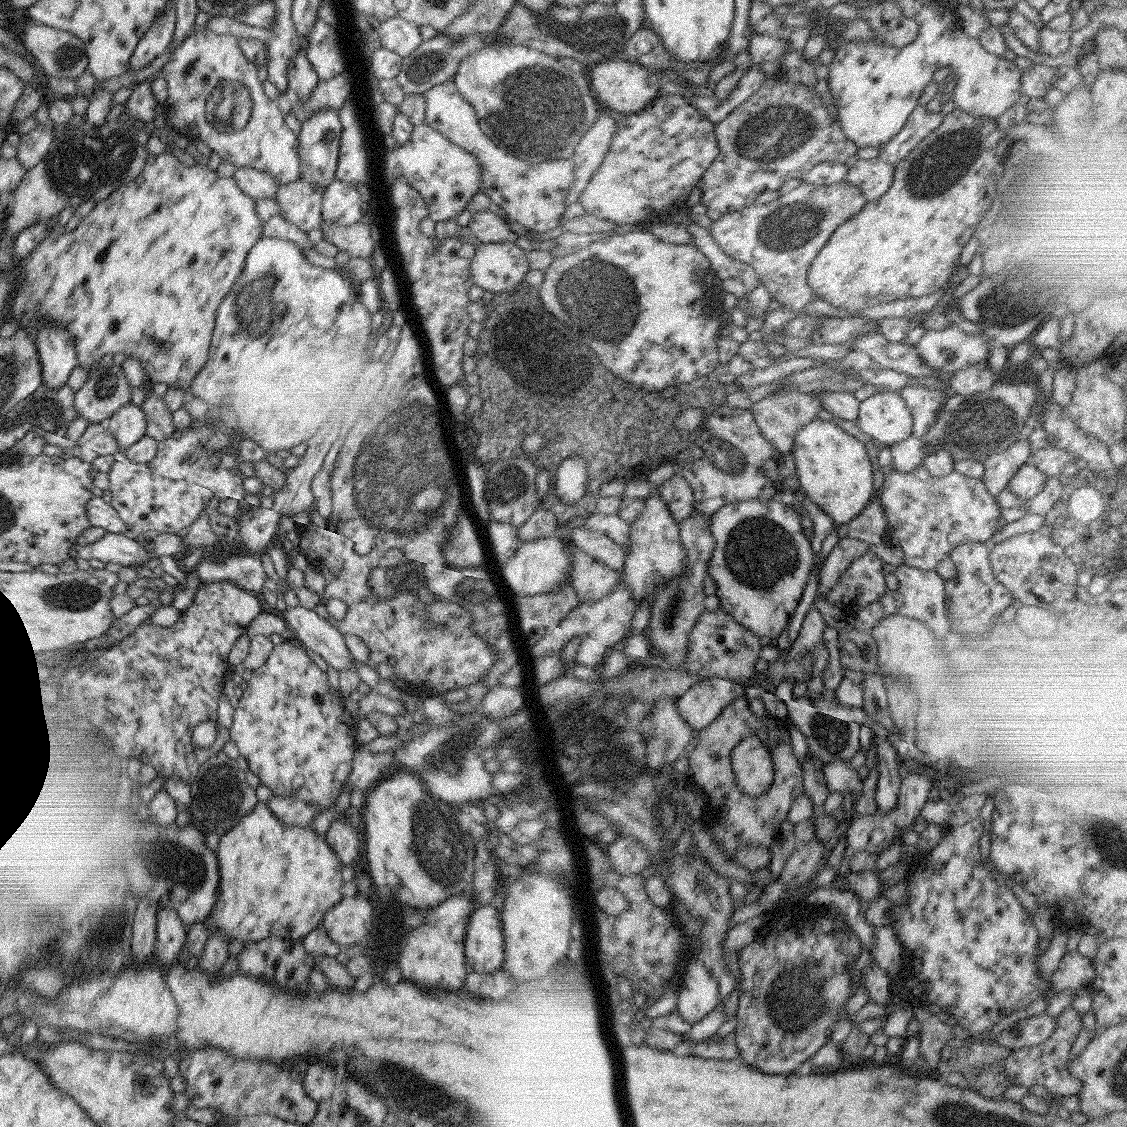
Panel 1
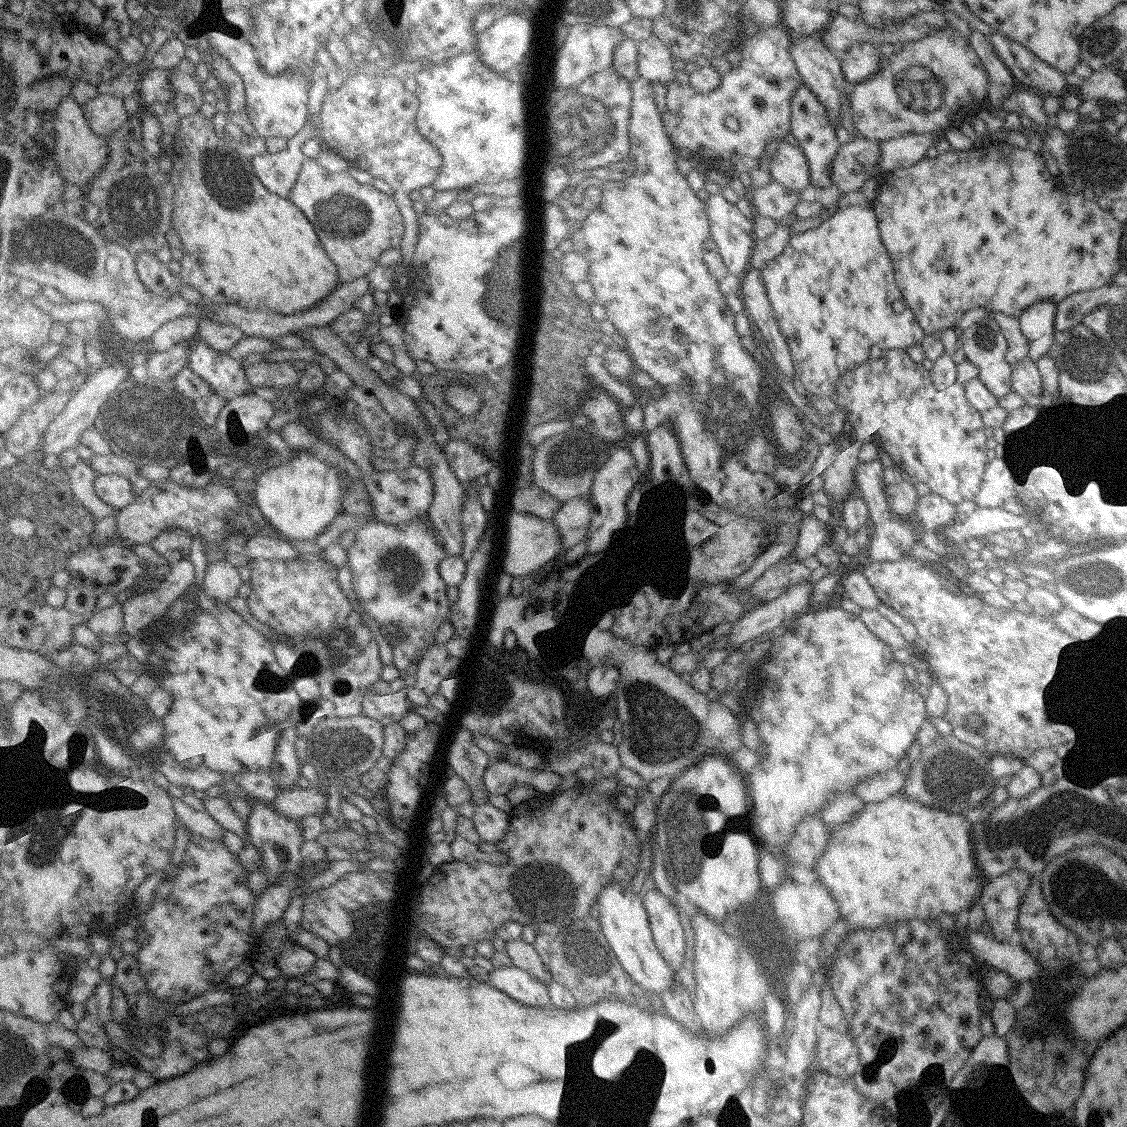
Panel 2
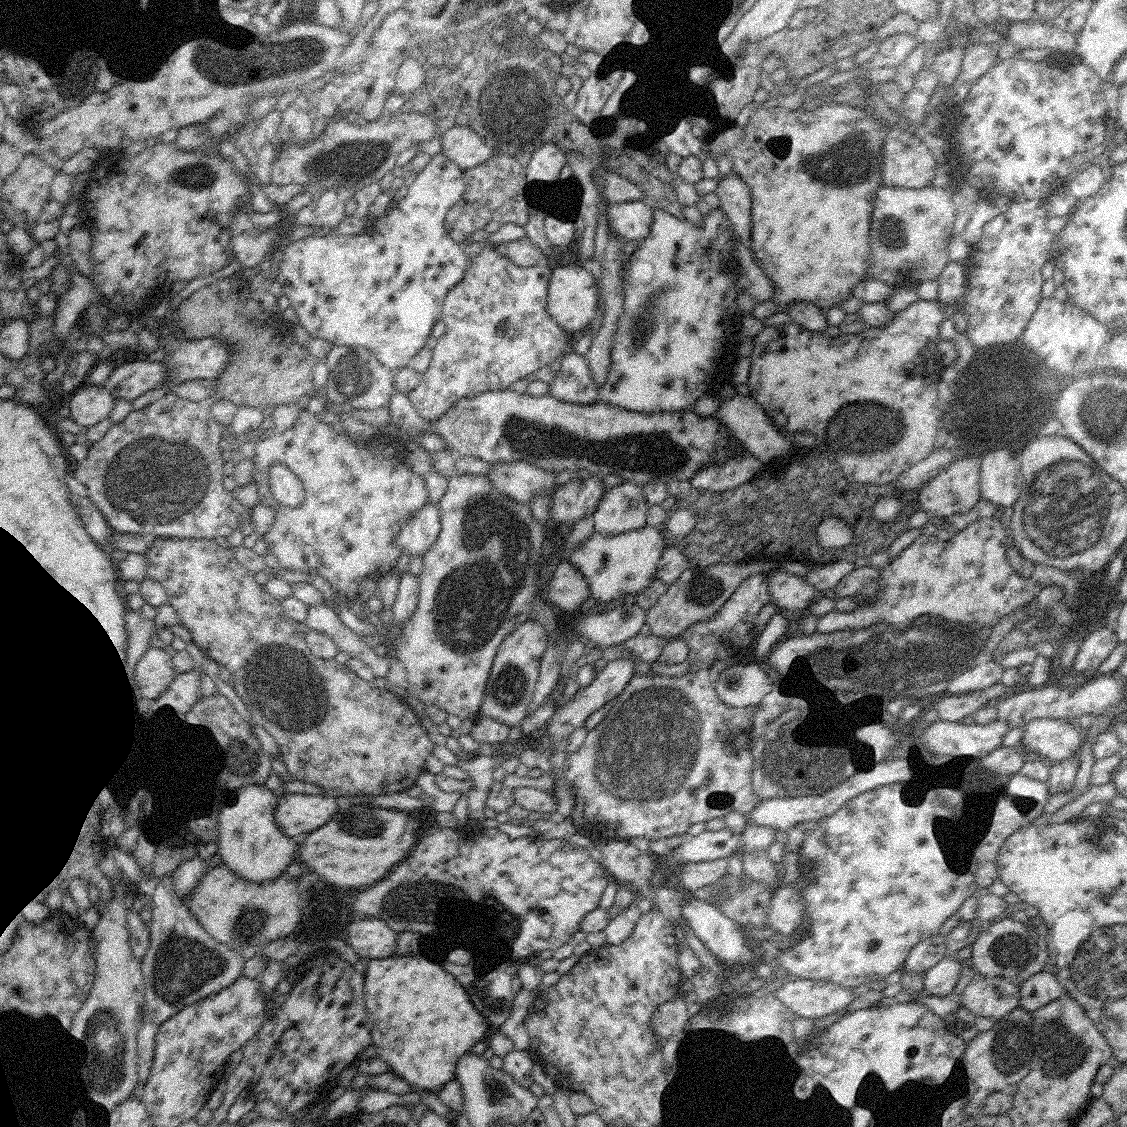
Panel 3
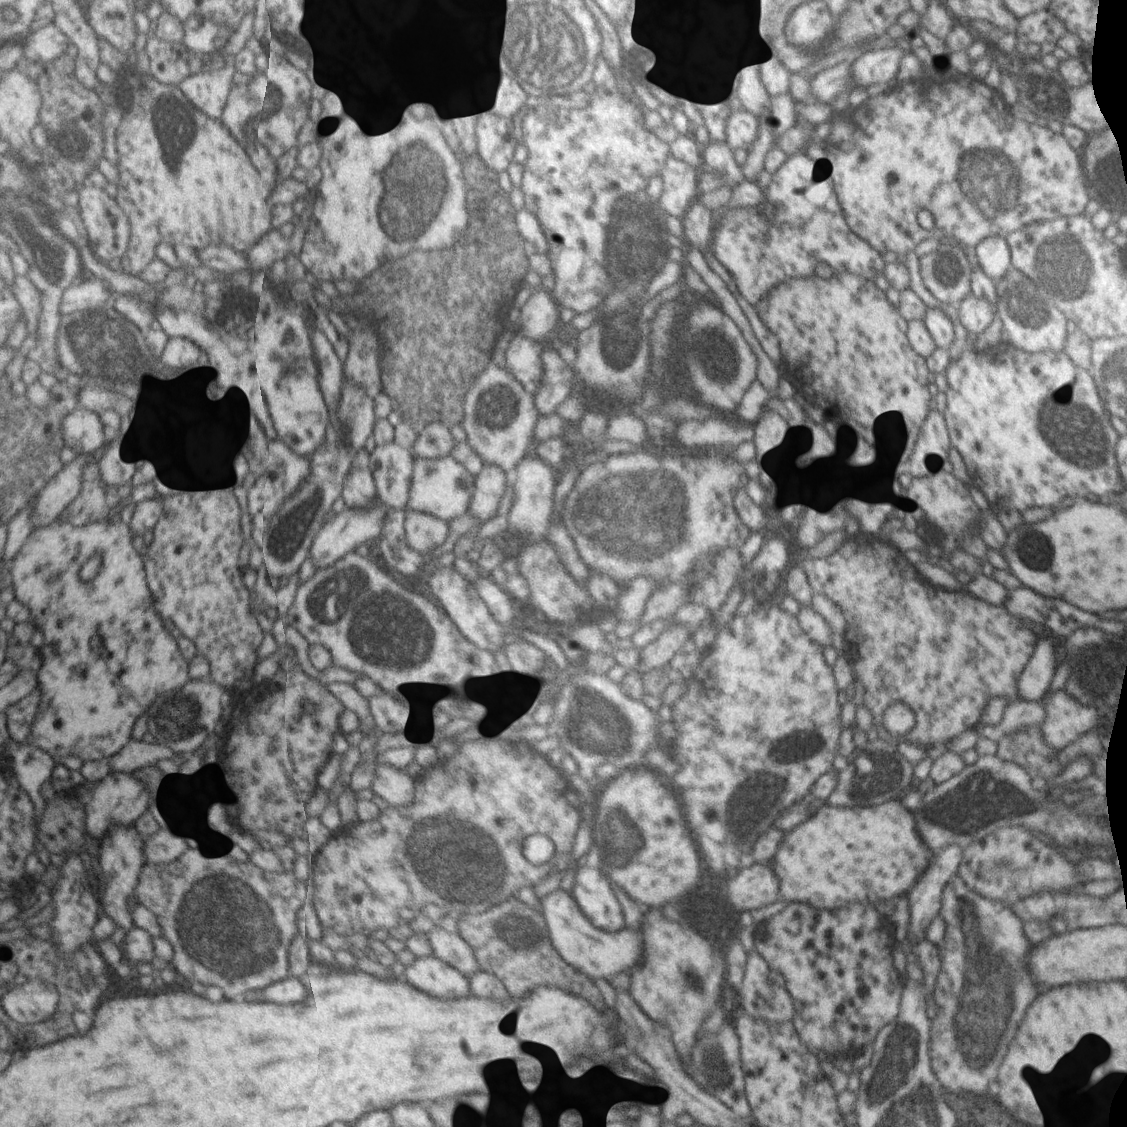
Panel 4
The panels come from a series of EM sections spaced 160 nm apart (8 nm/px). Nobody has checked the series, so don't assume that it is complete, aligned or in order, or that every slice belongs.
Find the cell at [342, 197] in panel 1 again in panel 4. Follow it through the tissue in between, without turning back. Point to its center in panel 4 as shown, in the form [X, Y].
[741, 129]

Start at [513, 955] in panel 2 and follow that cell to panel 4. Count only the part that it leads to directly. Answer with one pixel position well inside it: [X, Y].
[452, 948]

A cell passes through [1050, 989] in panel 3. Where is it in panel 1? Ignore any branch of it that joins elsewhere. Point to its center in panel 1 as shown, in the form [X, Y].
[57, 360]

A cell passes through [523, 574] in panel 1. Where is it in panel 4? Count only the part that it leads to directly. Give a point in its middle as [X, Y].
[441, 488]

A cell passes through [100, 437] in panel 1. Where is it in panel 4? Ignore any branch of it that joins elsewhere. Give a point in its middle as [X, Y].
[975, 314]

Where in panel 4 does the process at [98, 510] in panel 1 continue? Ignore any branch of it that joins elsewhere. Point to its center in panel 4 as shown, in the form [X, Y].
[933, 447]

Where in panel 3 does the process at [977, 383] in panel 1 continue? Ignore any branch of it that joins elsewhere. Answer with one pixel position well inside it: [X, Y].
[810, 171]

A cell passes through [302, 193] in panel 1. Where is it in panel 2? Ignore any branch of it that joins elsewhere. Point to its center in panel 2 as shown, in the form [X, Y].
[853, 171]

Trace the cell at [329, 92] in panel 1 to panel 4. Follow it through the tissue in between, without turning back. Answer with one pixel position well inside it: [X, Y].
[775, 77]

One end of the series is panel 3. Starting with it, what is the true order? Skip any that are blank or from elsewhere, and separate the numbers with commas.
3, 4, 2, 1

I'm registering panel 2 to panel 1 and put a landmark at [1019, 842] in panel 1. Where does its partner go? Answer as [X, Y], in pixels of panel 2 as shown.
[129, 831]

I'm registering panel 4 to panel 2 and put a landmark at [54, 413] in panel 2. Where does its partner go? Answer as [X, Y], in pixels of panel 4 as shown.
[13, 336]

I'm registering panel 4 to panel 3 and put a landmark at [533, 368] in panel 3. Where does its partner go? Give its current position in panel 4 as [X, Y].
[246, 540]

